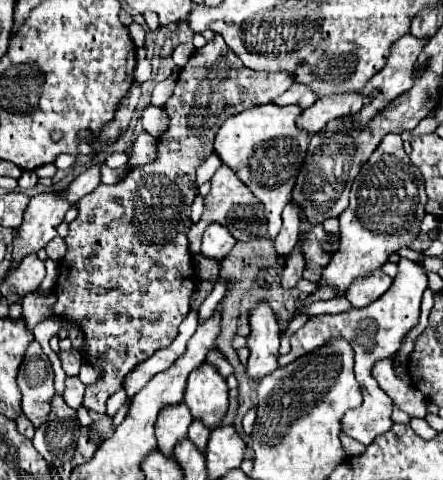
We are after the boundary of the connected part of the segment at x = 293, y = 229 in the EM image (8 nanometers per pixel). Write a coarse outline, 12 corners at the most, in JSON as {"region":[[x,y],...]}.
{"region":[[294,202],[282,212],[282,230],[274,242],[288,256],[300,234],[302,208]]}

